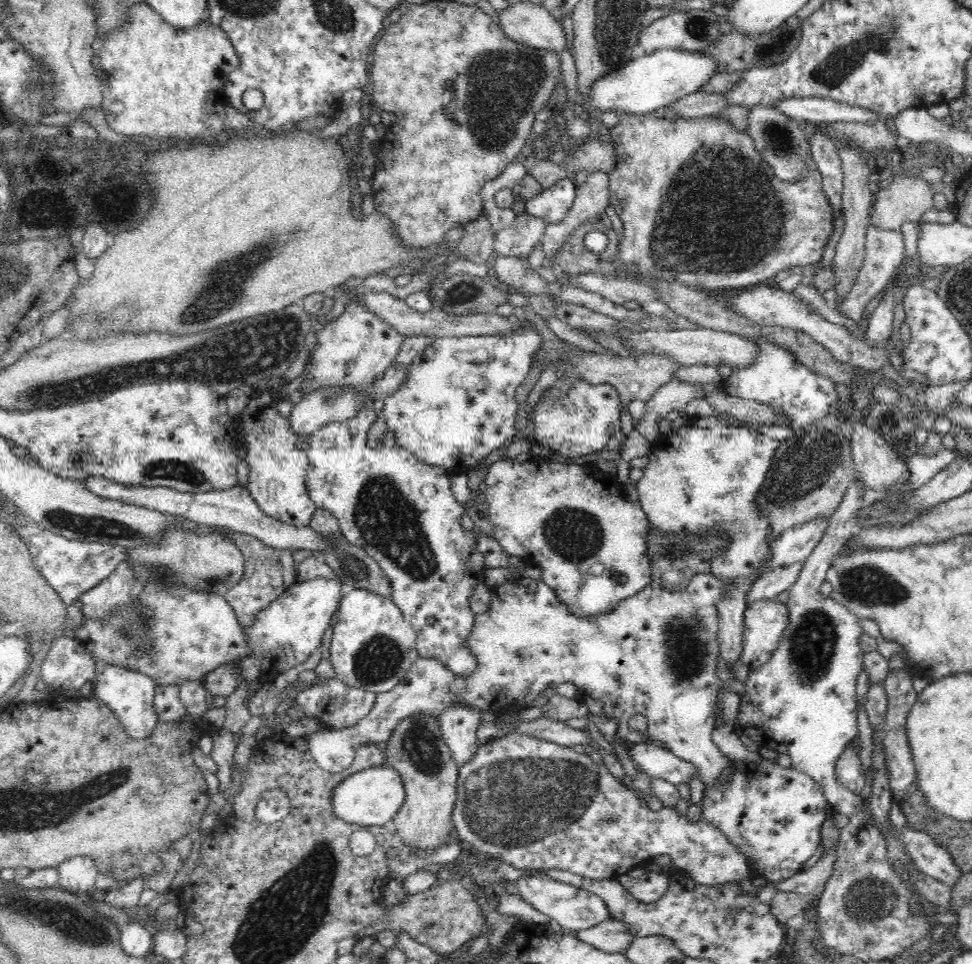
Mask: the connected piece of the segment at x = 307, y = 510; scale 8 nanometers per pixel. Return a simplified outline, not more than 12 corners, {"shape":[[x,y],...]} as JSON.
{"shape":[[269,390],[243,423],[245,486],[268,515],[309,526],[308,457]]}

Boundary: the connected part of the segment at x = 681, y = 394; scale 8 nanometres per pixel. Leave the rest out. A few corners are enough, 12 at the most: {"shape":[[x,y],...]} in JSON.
{"shape":[[672,379],[646,402],[634,426],[654,442],[658,422],[704,397],[705,384]]}

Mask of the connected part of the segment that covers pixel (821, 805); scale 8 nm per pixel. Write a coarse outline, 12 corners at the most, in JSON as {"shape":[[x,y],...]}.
{"shape":[[730,759],[701,818],[758,875],[802,871],[832,814],[794,767]]}

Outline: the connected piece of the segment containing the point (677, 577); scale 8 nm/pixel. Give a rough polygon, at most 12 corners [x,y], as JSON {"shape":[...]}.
{"shape":[[667,533],[645,536],[652,583],[683,591],[729,540]]}

